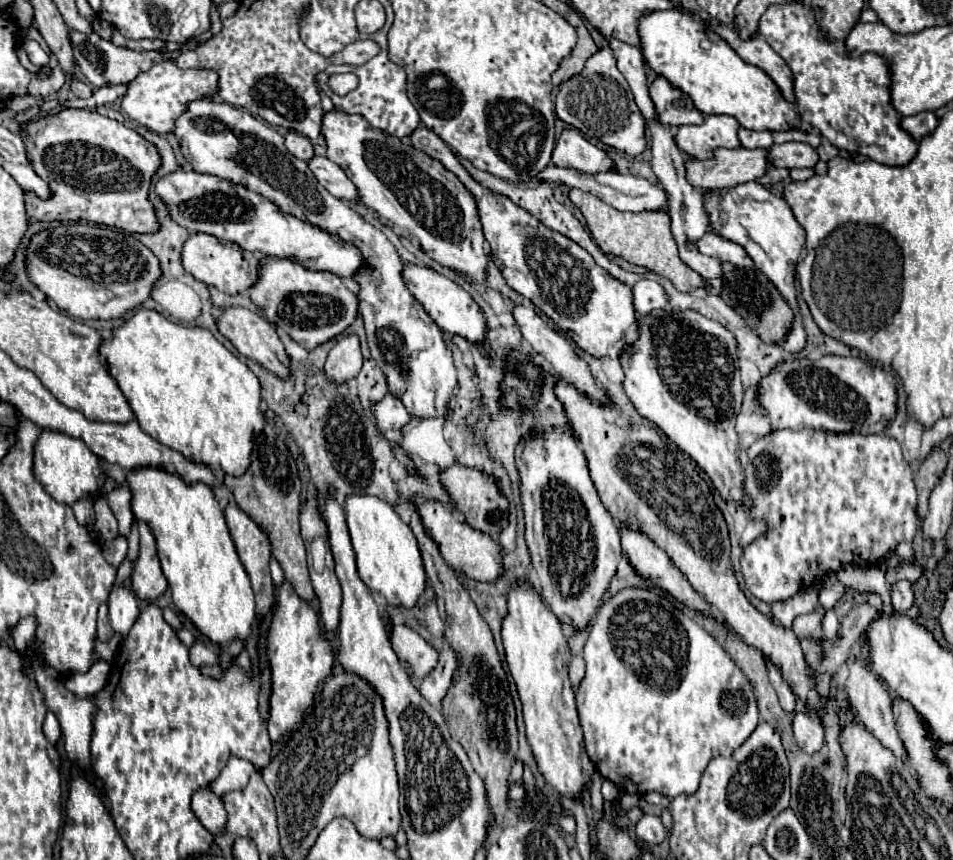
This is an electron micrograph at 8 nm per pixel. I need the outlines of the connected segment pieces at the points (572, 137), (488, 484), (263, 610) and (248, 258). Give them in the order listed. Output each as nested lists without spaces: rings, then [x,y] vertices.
[[[566,128],[560,138],[556,140],[554,152],[552,152],[552,162],[556,166],[566,166],[566,168],[576,168],[588,174],[596,174],[602,170],[612,170],[614,162],[606,156],[604,150],[596,148],[588,140],[580,136],[578,130]]]
[[[450,466],[442,470],[442,484],[454,498],[458,512],[464,514],[472,528],[498,538],[498,534],[508,526],[508,500],[500,494],[498,482],[490,474],[468,466]]]
[[[230,502],[224,510],[226,514],[226,524],[230,528],[230,534],[232,534],[232,540],[236,544],[236,550],[238,550],[238,556],[240,556],[240,562],[244,564],[248,576],[250,576],[250,582],[252,582],[252,590],[254,590],[254,596],[256,596],[256,614],[258,616],[266,616],[274,604],[274,584],[272,584],[272,578],[270,578],[270,568],[268,568],[268,562],[270,562],[270,538],[268,534],[244,512],[238,508],[236,502]]]
[[[194,234],[186,240],[184,250],[182,250],[182,264],[186,272],[190,272],[196,280],[218,288],[224,294],[240,294],[248,288],[252,288],[258,280],[258,266],[260,260],[256,258],[254,252],[242,250],[234,242],[222,242],[216,236],[210,234]]]

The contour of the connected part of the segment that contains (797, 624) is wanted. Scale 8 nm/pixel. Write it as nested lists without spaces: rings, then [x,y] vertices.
[[[818,606],[818,610],[814,614],[806,614],[806,616],[798,616],[794,620],[794,632],[798,634],[798,638],[818,638],[820,636],[820,620],[824,616],[824,608]]]

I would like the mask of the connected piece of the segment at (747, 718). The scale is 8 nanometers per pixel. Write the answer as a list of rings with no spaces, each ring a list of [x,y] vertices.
[[[624,588],[616,596],[612,596],[608,602],[604,602],[598,608],[598,614],[592,622],[588,642],[584,646],[584,660],[586,660],[586,676],[580,682],[580,688],[576,690],[576,704],[578,714],[584,730],[584,744],[588,750],[588,756],[592,758],[596,770],[600,776],[610,780],[618,786],[618,790],[626,794],[646,794],[646,792],[660,792],[666,798],[676,798],[678,794],[692,794],[698,790],[698,782],[702,776],[702,770],[712,758],[718,756],[730,756],[756,728],[758,724],[758,702],[754,698],[754,690],[750,686],[750,680],[742,674],[742,670],[734,664],[728,652],[718,644],[718,640],[708,634],[702,626],[698,626],[694,620],[684,616],[680,608],[676,608],[674,602],[670,602],[664,596],[658,596],[644,588]]]

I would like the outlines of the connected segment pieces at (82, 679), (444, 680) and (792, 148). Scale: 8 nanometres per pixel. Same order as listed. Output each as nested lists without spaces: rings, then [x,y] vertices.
[[[96,660],[88,672],[84,672],[84,674],[74,672],[66,678],[64,684],[78,698],[90,698],[98,690],[102,690],[102,686],[106,686],[108,674],[110,674],[110,664],[106,660]]]
[[[444,646],[440,650],[436,668],[428,672],[418,684],[418,692],[426,698],[426,702],[430,702],[432,706],[438,706],[442,702],[442,698],[446,696],[446,690],[450,688],[454,668],[456,668],[454,650],[450,650],[450,646]]]
[[[784,142],[780,146],[772,146],[770,150],[772,166],[780,168],[814,168],[818,162],[818,154],[810,144],[804,142]]]

